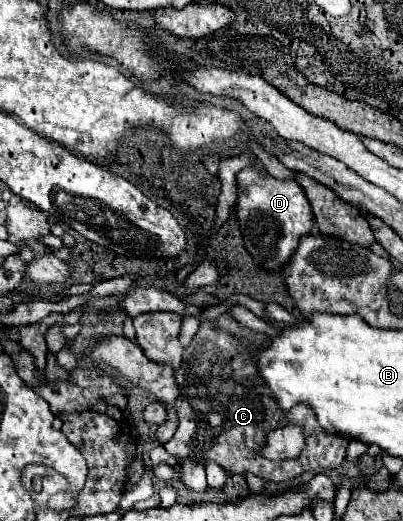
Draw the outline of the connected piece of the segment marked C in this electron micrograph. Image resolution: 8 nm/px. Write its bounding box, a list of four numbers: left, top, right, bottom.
[165,320,349,482]

